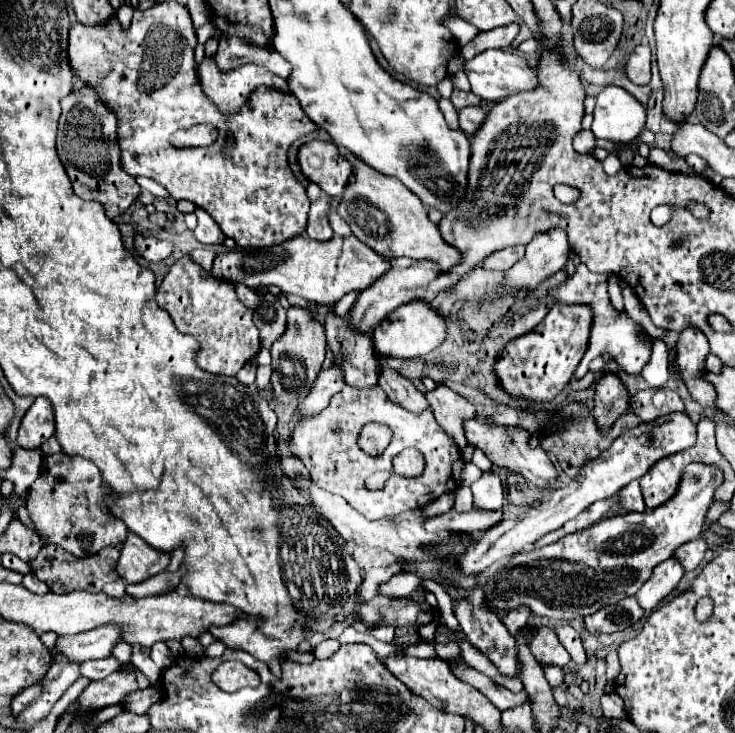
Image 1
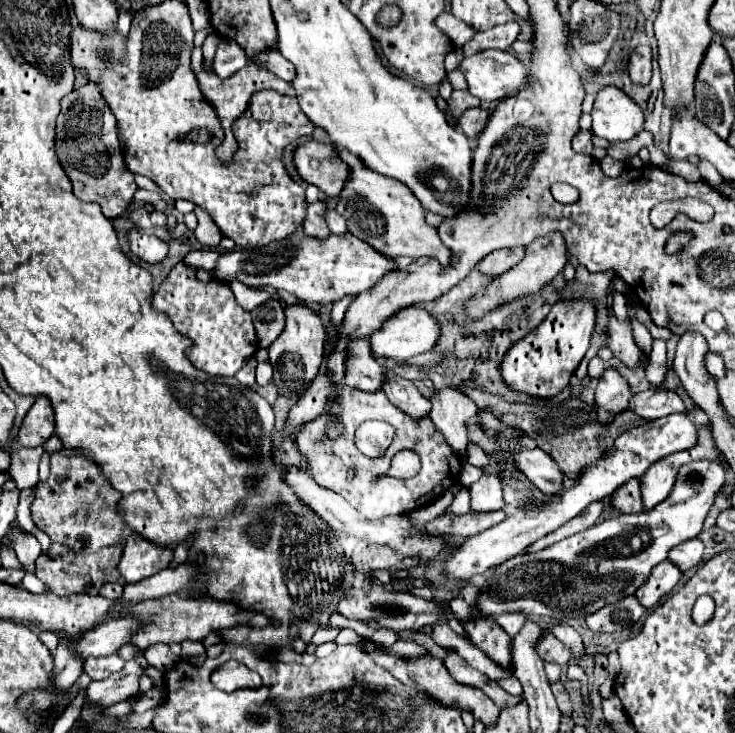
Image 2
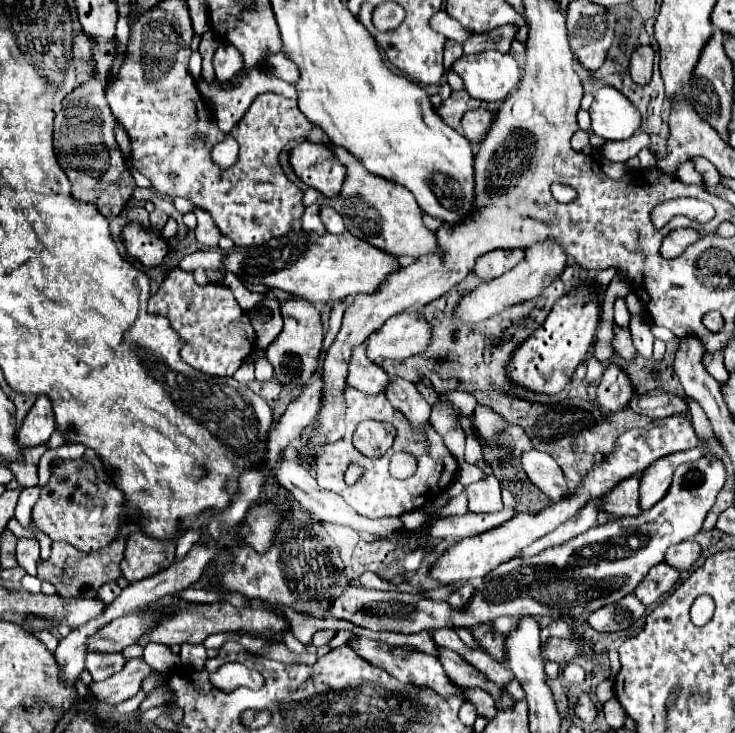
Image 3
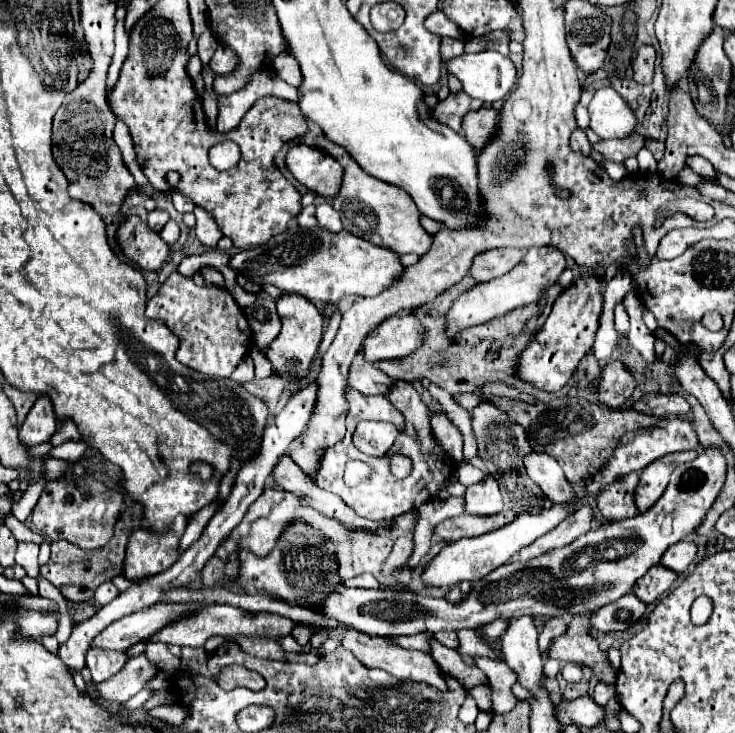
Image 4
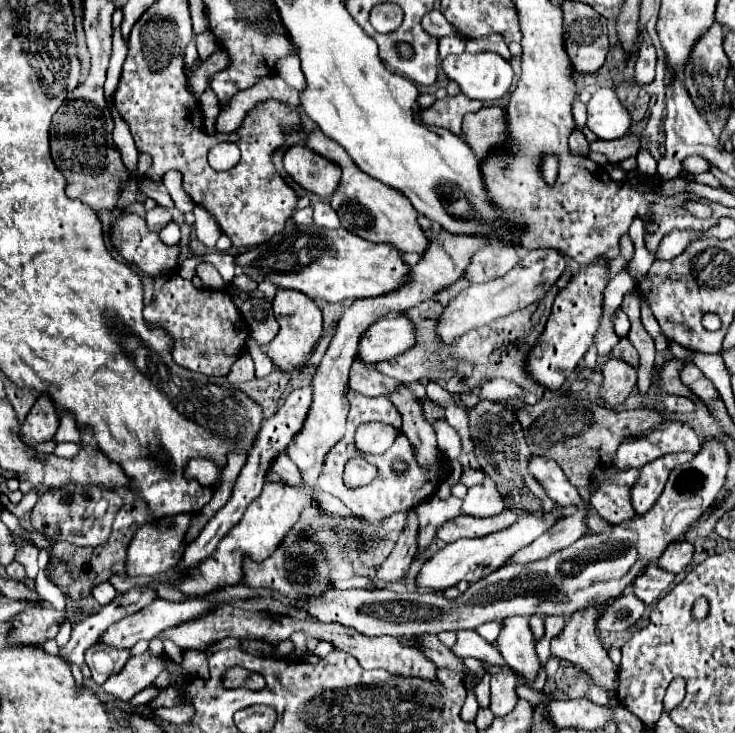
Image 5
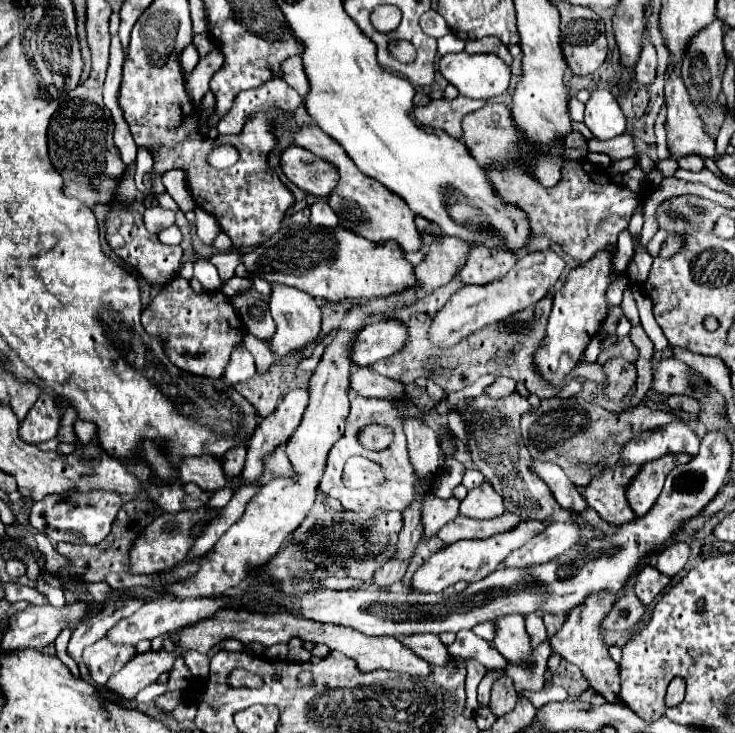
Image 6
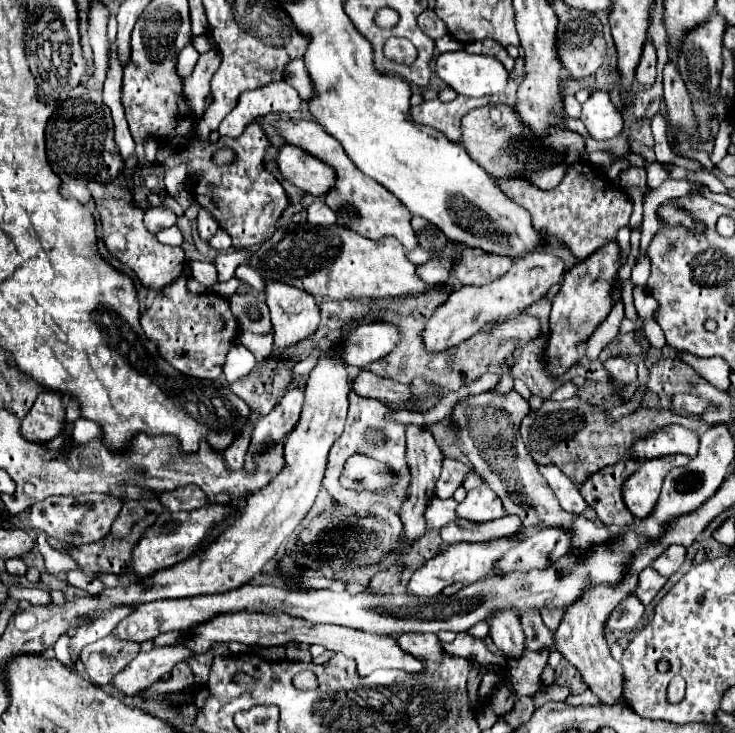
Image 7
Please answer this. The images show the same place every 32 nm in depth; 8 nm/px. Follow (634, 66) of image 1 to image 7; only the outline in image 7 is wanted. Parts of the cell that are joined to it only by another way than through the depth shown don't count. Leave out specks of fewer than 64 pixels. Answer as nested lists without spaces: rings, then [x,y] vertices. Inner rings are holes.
[[[652,42],[644,44],[644,52],[642,58],[636,66],[636,80],[642,86],[652,86],[656,80],[656,50],[652,46]]]

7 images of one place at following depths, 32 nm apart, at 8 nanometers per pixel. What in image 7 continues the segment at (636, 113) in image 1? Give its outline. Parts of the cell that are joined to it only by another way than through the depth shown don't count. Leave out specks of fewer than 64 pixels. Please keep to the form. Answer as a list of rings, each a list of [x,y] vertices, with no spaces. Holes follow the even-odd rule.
[[[594,90],[582,106],[582,122],[596,140],[608,140],[622,132],[624,118],[620,110],[612,104],[610,92]]]

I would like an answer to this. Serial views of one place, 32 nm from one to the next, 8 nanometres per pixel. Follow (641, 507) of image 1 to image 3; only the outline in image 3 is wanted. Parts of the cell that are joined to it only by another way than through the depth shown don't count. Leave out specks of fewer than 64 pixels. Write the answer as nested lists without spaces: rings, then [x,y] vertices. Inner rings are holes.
[[[632,476],[632,480],[624,480],[624,484],[618,484],[612,488],[608,496],[602,500],[604,508],[608,514],[614,516],[636,516],[642,508],[638,502],[638,478]]]

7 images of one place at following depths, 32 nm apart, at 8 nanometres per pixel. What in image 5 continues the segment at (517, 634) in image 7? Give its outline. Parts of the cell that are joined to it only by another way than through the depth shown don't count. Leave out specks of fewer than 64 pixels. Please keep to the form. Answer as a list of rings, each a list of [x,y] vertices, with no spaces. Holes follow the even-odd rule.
[[[512,616],[502,620],[504,628],[498,636],[498,650],[506,664],[522,676],[522,682],[530,686],[540,670],[540,660],[536,654],[536,638],[528,624],[528,616]]]

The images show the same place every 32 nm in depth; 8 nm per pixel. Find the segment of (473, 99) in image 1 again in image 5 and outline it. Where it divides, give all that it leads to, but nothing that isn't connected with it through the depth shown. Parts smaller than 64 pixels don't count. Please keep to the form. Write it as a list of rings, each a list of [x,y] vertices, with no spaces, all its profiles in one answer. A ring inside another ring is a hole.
[[[464,94],[458,96],[448,96],[444,100],[436,100],[432,108],[424,108],[422,110],[422,120],[426,120],[426,124],[440,124],[442,128],[448,128],[450,132],[460,134],[460,124],[464,114],[468,112],[476,112],[484,106],[482,100],[472,100]]]

